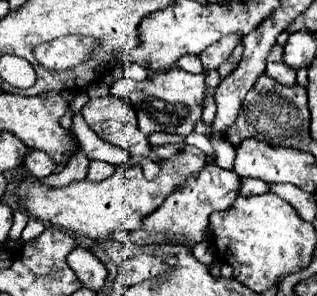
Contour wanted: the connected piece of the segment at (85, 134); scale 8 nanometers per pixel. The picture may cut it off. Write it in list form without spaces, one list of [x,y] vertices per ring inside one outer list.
[[[77,112],[73,116],[73,124],[71,124],[71,130],[73,134],[77,136],[79,140],[79,146],[81,150],[85,152],[87,160],[101,160],[101,162],[109,162],[113,166],[119,166],[119,164],[125,164],[129,154],[123,150],[123,148],[117,148],[113,144],[107,144],[103,140],[99,140],[99,136],[87,126],[87,122],[83,120],[81,112]]]

